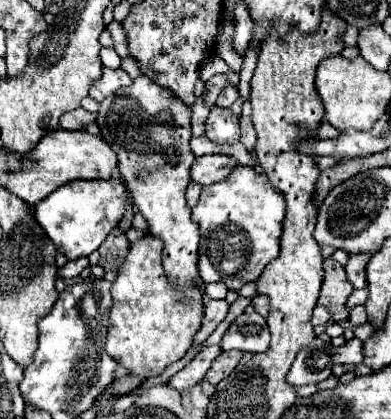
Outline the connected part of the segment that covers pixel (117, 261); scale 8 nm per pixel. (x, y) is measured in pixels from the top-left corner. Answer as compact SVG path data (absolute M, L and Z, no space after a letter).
M115 228L113 232L109 232L109 236L103 240L103 244L99 246L99 264L109 272L109 270L117 270L125 256L129 252L129 242L125 238L125 234Z

